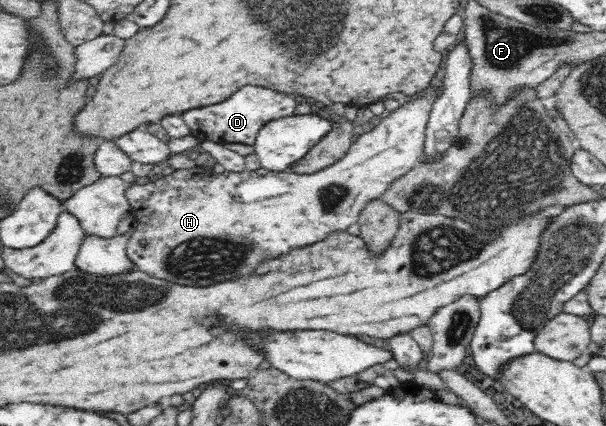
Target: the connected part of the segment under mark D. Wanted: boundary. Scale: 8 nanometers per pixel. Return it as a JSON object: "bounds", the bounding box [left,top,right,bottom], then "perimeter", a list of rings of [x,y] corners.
{"bounds":[181,86,297,145],"perimeter":[[[245,86],[245,88],[241,87],[223,102],[189,110],[181,117],[191,129],[192,136],[200,142],[211,141],[222,145],[226,143],[253,145],[261,128],[267,126],[271,121],[293,117],[295,106],[297,106],[295,95],[259,86]]]}

